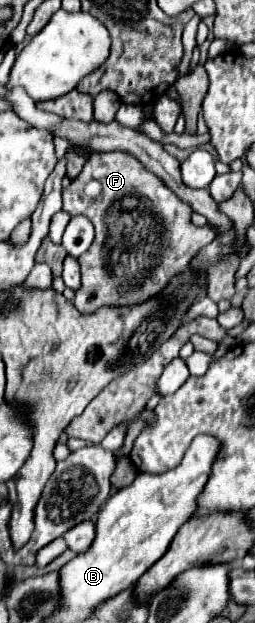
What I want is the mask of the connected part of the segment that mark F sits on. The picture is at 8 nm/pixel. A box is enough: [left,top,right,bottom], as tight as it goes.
[63,151,215,314]

